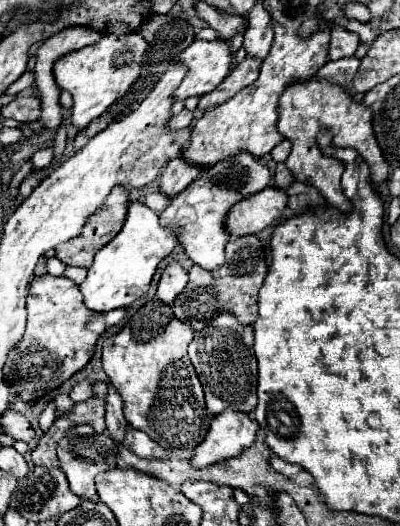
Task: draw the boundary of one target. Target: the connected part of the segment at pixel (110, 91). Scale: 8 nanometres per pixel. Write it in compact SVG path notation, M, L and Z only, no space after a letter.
M139 33L127 35L101 35L101 39L93 45L81 47L61 57L53 67L55 81L61 89L73 95L73 125L77 129L85 129L91 119L99 117L113 101L123 97L127 89L139 79L143 53L147 51L147 43Z

